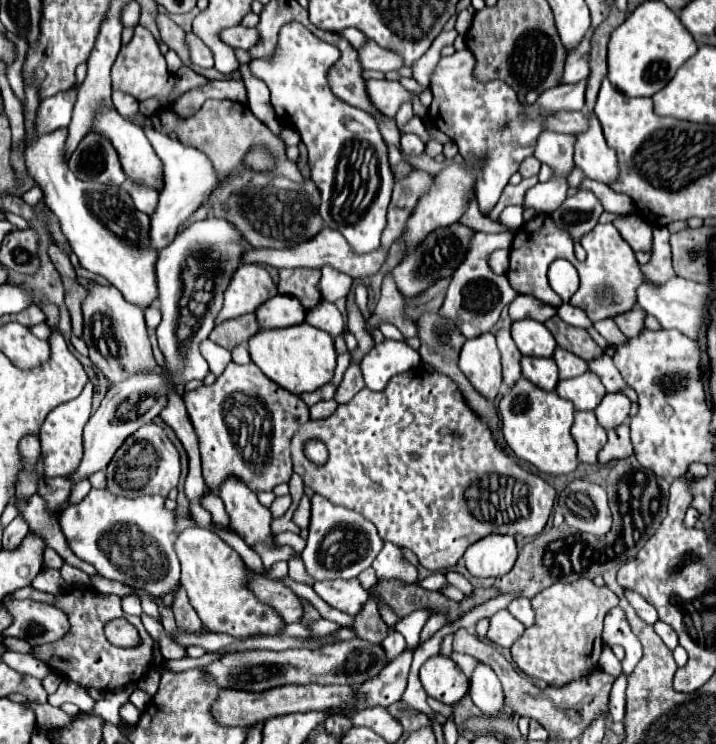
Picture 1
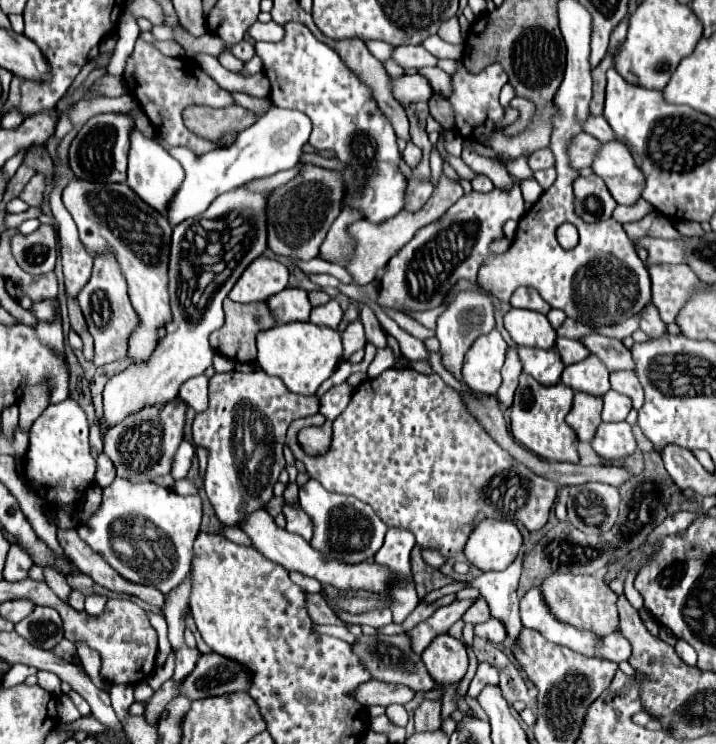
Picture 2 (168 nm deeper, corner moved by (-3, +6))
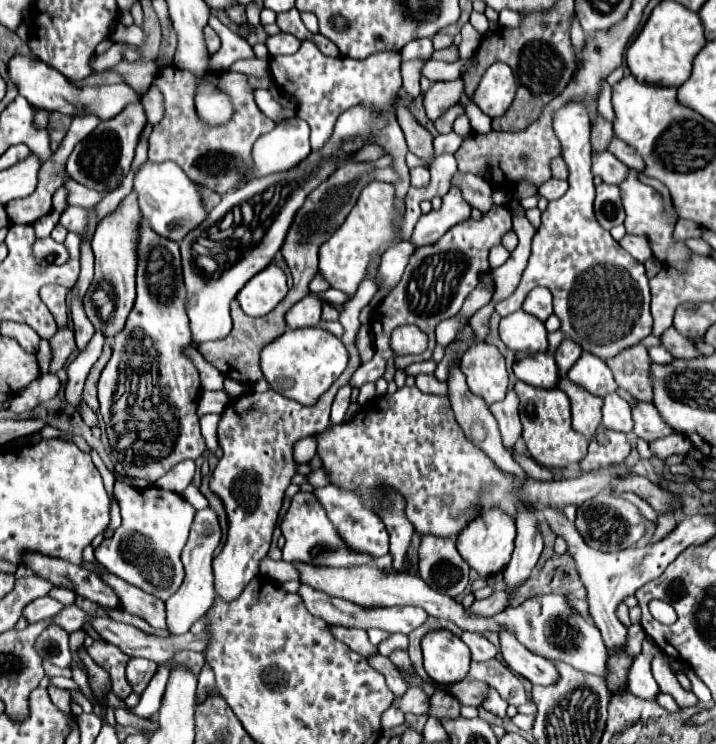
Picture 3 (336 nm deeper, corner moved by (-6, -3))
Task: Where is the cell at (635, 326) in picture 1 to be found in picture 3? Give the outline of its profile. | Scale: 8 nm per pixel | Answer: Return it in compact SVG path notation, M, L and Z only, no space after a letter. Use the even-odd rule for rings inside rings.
M674 327L666 329L660 339L662 339L662 347L666 347L674 357L694 357L694 355L698 355L692 341L682 337Z

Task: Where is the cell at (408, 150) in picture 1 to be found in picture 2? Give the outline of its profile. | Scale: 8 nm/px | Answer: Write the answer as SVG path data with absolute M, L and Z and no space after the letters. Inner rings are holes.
M409 142L407 148L403 150L403 160L407 162L409 168L415 168L421 162L421 150L413 142Z

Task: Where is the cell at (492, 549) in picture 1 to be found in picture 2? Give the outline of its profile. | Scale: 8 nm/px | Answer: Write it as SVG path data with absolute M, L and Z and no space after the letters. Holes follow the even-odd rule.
M487 520L471 530L471 538L463 548L467 560L483 570L503 570L519 554L523 536L513 522Z

